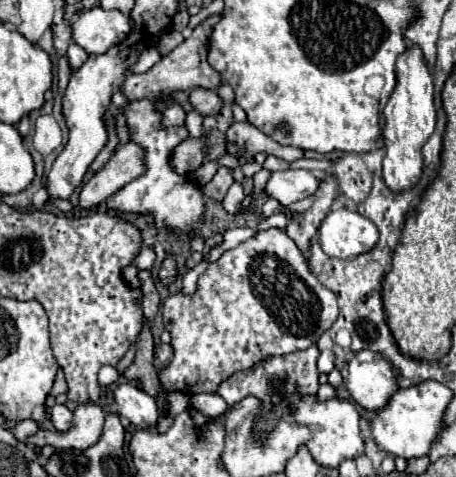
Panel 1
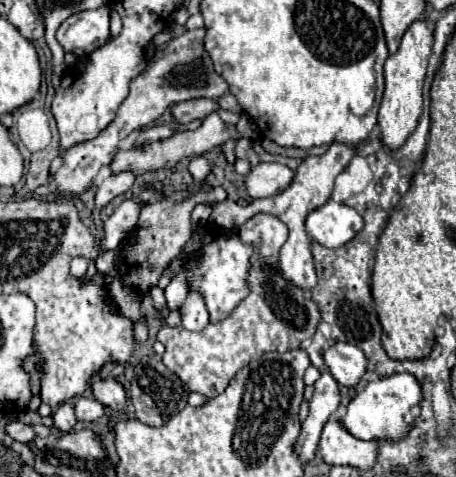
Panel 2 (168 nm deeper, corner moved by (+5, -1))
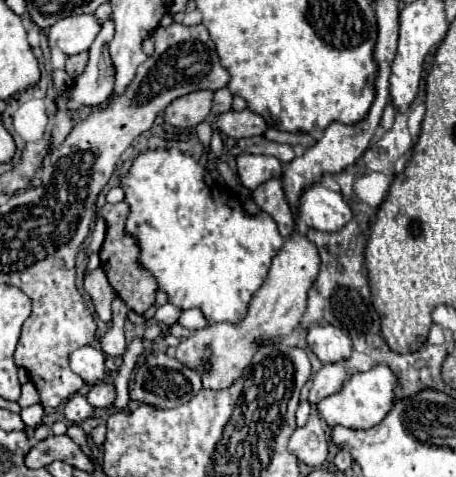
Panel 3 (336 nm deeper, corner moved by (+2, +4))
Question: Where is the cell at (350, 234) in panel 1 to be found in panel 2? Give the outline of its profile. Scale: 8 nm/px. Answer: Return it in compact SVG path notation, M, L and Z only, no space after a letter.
M328 200L326 204L308 214L306 232L322 246L338 248L352 240L362 224L364 220L354 208Z

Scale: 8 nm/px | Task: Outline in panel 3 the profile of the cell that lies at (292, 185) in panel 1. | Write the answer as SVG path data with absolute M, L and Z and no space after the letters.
M241 153L237 157L239 179L247 189L257 189L269 179L279 179L283 175L283 165L277 157L271 155L249 155Z

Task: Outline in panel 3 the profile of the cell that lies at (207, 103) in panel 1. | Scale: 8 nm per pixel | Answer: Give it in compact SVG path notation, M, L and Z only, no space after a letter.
M195 91L175 99L165 109L165 123L173 127L195 127L211 115L213 93L211 91Z

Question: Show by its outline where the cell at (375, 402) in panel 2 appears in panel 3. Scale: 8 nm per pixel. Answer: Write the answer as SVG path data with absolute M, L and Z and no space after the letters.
M375 365L367 373L355 373L339 393L319 401L317 409L331 427L343 425L349 429L371 429L373 425L379 425L391 411L397 385L399 385L399 373L395 373L387 365Z

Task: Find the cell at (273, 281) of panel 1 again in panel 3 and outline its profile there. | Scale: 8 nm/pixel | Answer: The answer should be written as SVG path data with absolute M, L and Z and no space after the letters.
M271 179L263 185L259 185L259 189L253 191L253 199L257 203L257 207L265 213L269 213L273 217L273 221L279 227L279 233L285 237L291 233L293 229L293 213L285 201L283 195L283 187L281 187L281 179Z

